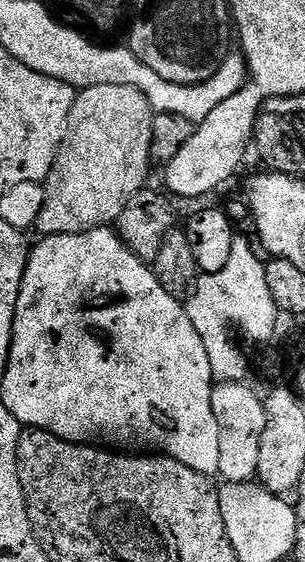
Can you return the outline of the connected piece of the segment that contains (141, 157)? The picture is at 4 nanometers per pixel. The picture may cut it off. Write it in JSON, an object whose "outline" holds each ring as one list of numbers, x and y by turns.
{"outline":[[95,85,94,88,86,88,77,94,74,105,68,114,68,124,64,127,64,137,60,140,60,148,56,150,56,160,50,169,47,179,44,180,42,186,44,189,44,200,40,206,40,211,36,214,35,230,41,231,41,236,49,235,77,235,78,233,86,233,92,231,96,227,108,227,115,224,120,218,121,213,126,209,128,202,139,191,145,190,148,179,148,163,152,154,152,107,149,105,145,96,142,95,136,88,131,88,129,85]]}

